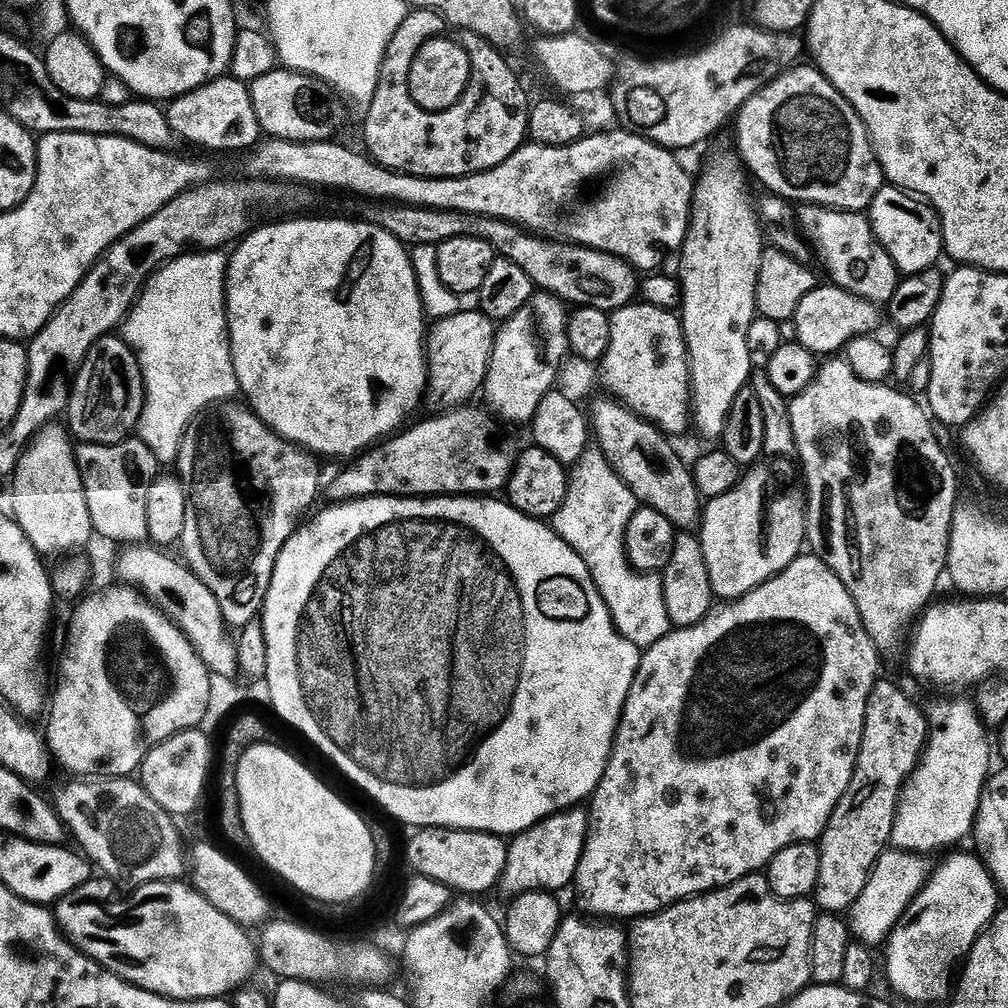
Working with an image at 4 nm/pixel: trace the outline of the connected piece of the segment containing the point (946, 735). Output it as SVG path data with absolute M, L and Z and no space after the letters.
M971 699L936 700L932 705L927 705L926 715L928 744L924 747L924 755L920 757L920 765L912 772L911 778L904 783L904 788L900 792L890 844L898 851L935 854L939 848L951 849L956 846L951 844L956 844L967 836L969 839L973 835L984 785L988 783L993 771L994 748L993 745L992 748L988 745L989 729L980 721L976 705Z

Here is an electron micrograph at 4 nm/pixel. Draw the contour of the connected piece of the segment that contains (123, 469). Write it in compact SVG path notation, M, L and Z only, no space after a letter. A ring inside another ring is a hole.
M129 438L117 444L80 442L75 445L74 451L82 486L86 490L86 506L90 510L93 533L118 544L143 545L149 539L146 498L158 476L158 465L152 451L138 438ZM107 512L116 515L112 524L108 524Z

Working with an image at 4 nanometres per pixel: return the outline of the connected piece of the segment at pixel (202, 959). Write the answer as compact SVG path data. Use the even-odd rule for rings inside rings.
M161 882L158 884L146 884L137 887L135 890L129 891L125 900L108 900L103 904L100 900L84 900L80 904L80 896L73 894L62 898L59 904L55 905L54 915L56 923L60 925L61 932L68 937L69 942L76 947L82 954L86 954L94 962L98 962L108 972L112 972L115 976L121 976L127 984L138 986L147 992L153 992L159 996L165 996L168 1000L215 1000L217 998L227 997L229 994L235 993L237 990L245 987L249 983L248 980L255 974L258 969L258 950L244 932L245 929L241 925L236 924L226 914L222 914L222 910L214 907L203 906L196 912L196 928L192 928L184 936L184 916L180 913L180 888L176 884L167 884Z

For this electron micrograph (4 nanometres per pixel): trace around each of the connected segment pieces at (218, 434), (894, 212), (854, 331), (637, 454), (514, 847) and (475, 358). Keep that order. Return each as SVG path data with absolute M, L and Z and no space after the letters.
M225 402L217 404L211 408L205 408L194 421L194 427L197 430L195 435L195 445L197 447L197 454L194 459L194 470L191 471L191 477L186 484L188 503L191 511L196 514L196 520L200 523L200 528L204 533L199 536L198 533L189 531L183 537L182 547L184 546L184 556L182 555L183 563L188 567L194 575L202 581L210 590L210 594L214 594L214 598L218 598L220 609L222 610L222 618L229 629L239 630L246 627L251 620L257 619L261 615L262 605L268 587L272 581L274 574L274 566L280 557L280 551L286 546L286 542L296 529L301 527L304 515L312 508L312 503L316 500L316 495L321 495L322 484L320 488L320 468L317 457L312 453L304 451L302 448L297 448L296 445L291 444L288 440L284 440L277 432L270 430L267 426L256 417L255 412L251 408L245 406L243 403Z
M885 186L874 198L871 208L867 209L866 215L872 222L872 229L878 238L878 242L890 254L896 271L904 276L913 276L919 272L925 272L939 265L940 256L945 255L944 236L940 232L940 218L933 210L931 204L923 199L917 198L900 188Z
M818 286L810 294L806 294L806 298L802 298L802 306L798 306L794 317L795 339L813 354L839 353L856 336L875 333L875 328L880 324L880 316L882 320L881 309L869 300L858 298L835 286L827 287Z
M604 394L601 400L592 404L590 412L590 432L594 437L595 447L608 459L614 474L626 482L626 486L635 494L637 501L645 508L658 510L658 514L665 516L672 527L677 530L692 530L702 519L702 497L696 488L695 478L689 465L680 461L678 453L672 449L673 441L660 429L654 427L649 420L644 420L638 414L631 412L619 400Z
M573 806L564 812L558 812L554 816L547 816L542 822L538 822L530 830L520 833L508 844L508 861L505 872L501 874L499 891L504 891L508 898L515 898L523 892L540 891L559 893L559 888L564 888L576 879L578 862L582 858L582 850L588 833L588 814L583 807Z
M461 310L458 314L454 314L450 318L446 318L445 320L437 320L435 323L431 325L430 331L426 336L426 355L428 357L428 387L426 389L426 404L429 404L430 407L436 408L437 413L447 412L450 408L458 408L469 403L468 400L472 395L479 393L484 386L484 379L488 377L488 363L490 362L490 358L492 357L492 351L494 350L494 346L496 345L496 334L498 331L497 321L492 320L487 316L486 313L481 310L474 310L474 312L468 312L468 310Z

